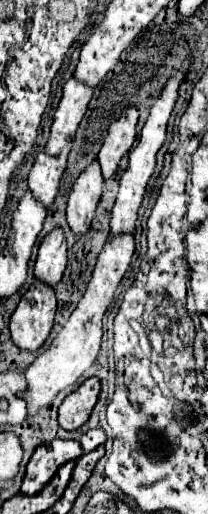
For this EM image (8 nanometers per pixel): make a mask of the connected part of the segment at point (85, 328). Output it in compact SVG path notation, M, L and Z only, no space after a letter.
M130 234L116 236L114 240L106 242L104 250L98 256L96 268L92 272L92 278L88 282L88 288L78 304L78 308L72 312L64 328L58 332L58 336L52 340L46 352L42 352L28 368L26 368L26 390L22 390L18 396L28 400L28 418L36 414L40 408L48 406L58 392L72 386L98 358L100 352L100 340L102 340L102 316L108 310L118 284L122 282L130 262L134 256L134 238Z

